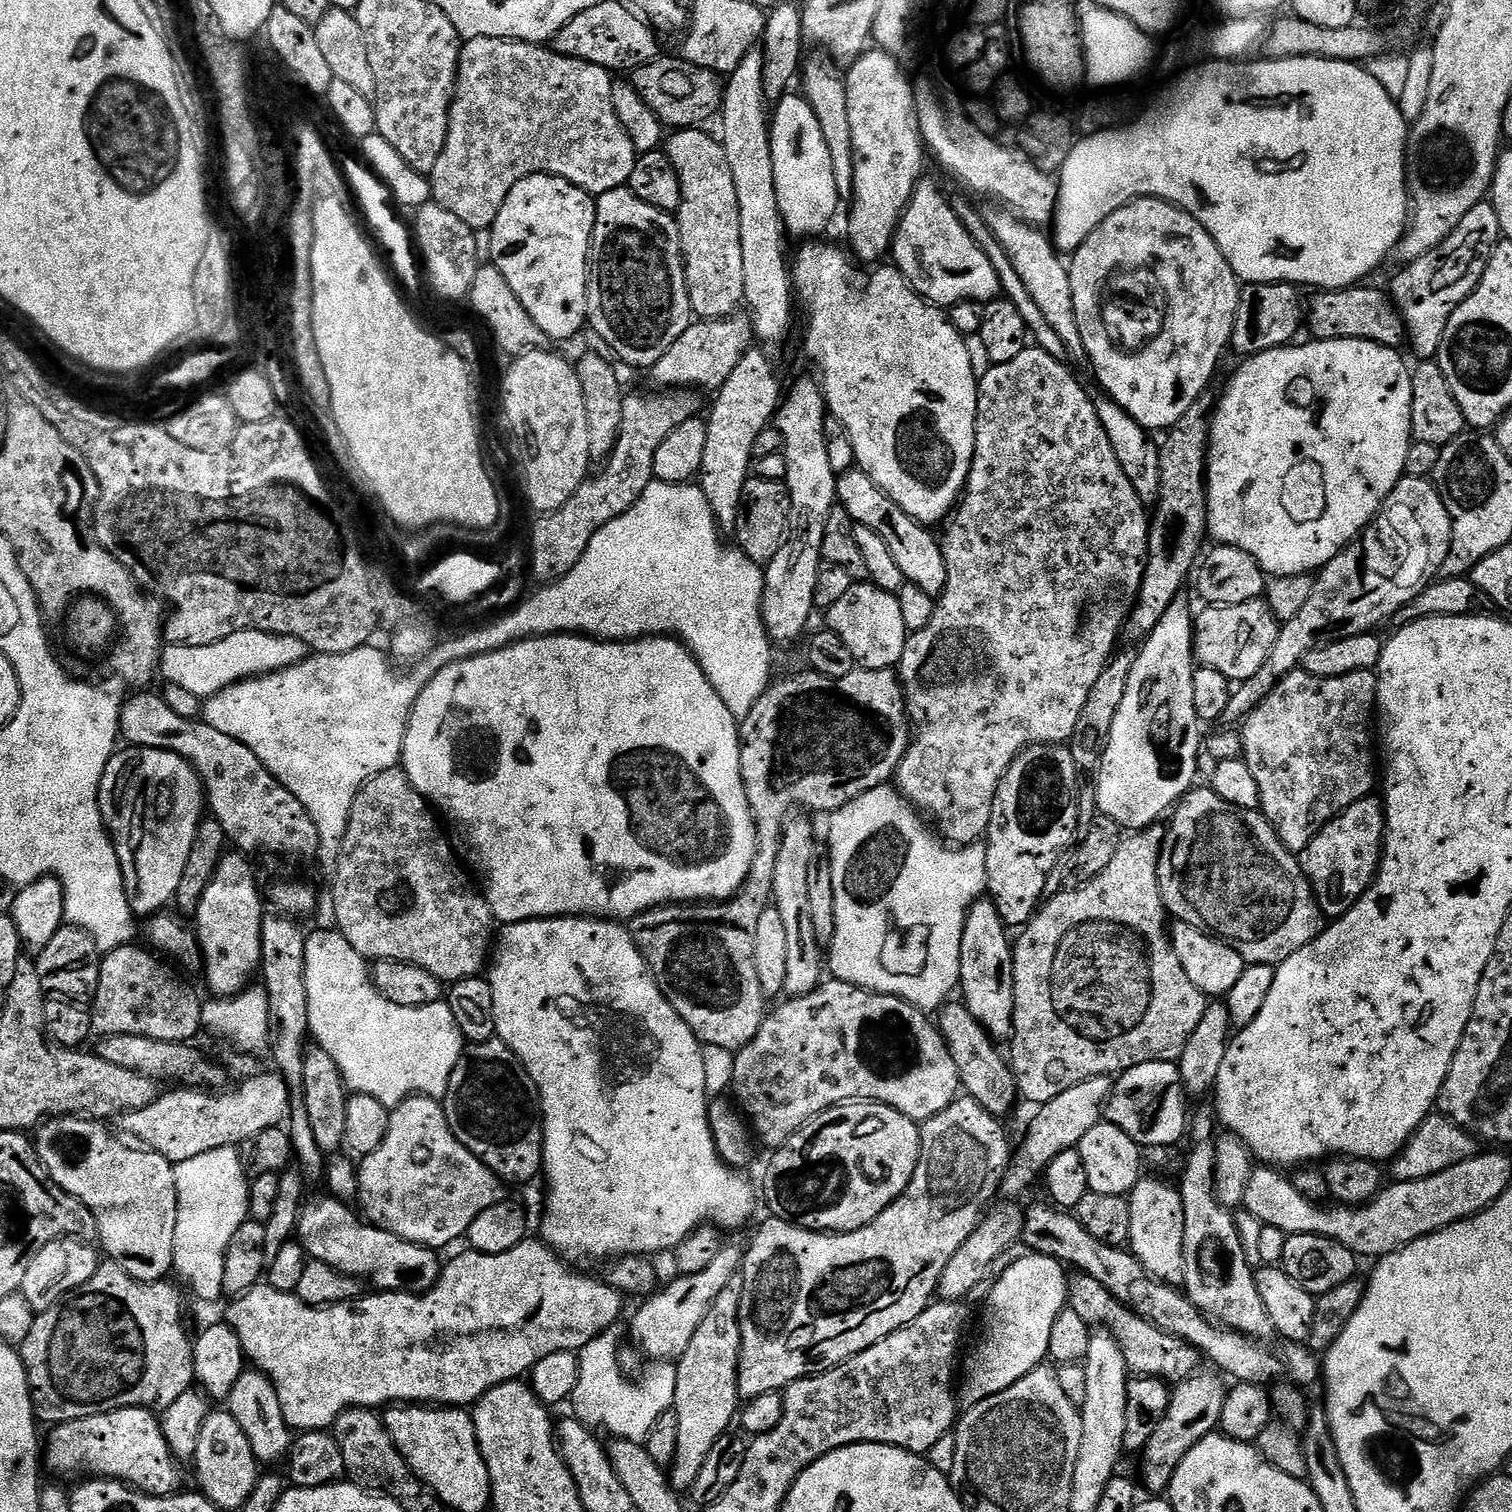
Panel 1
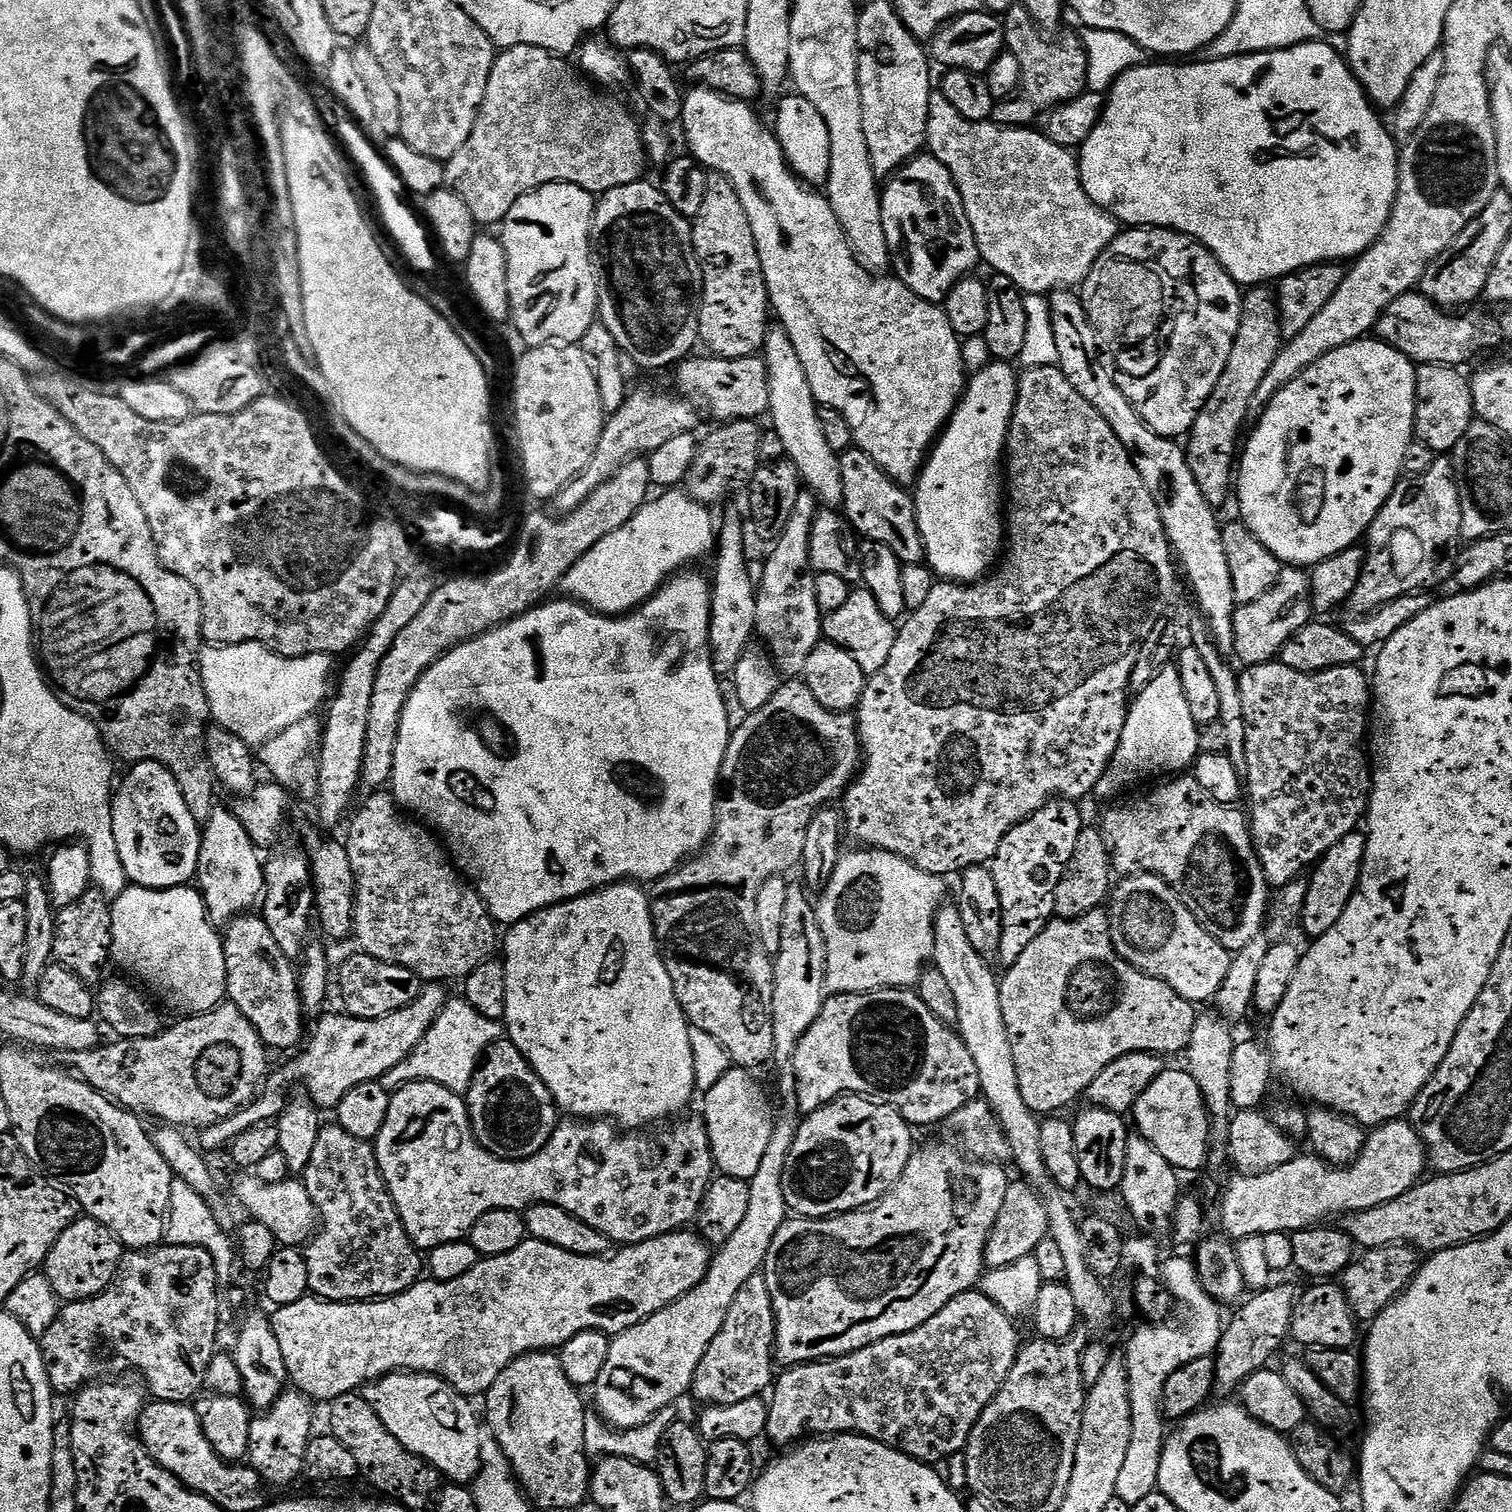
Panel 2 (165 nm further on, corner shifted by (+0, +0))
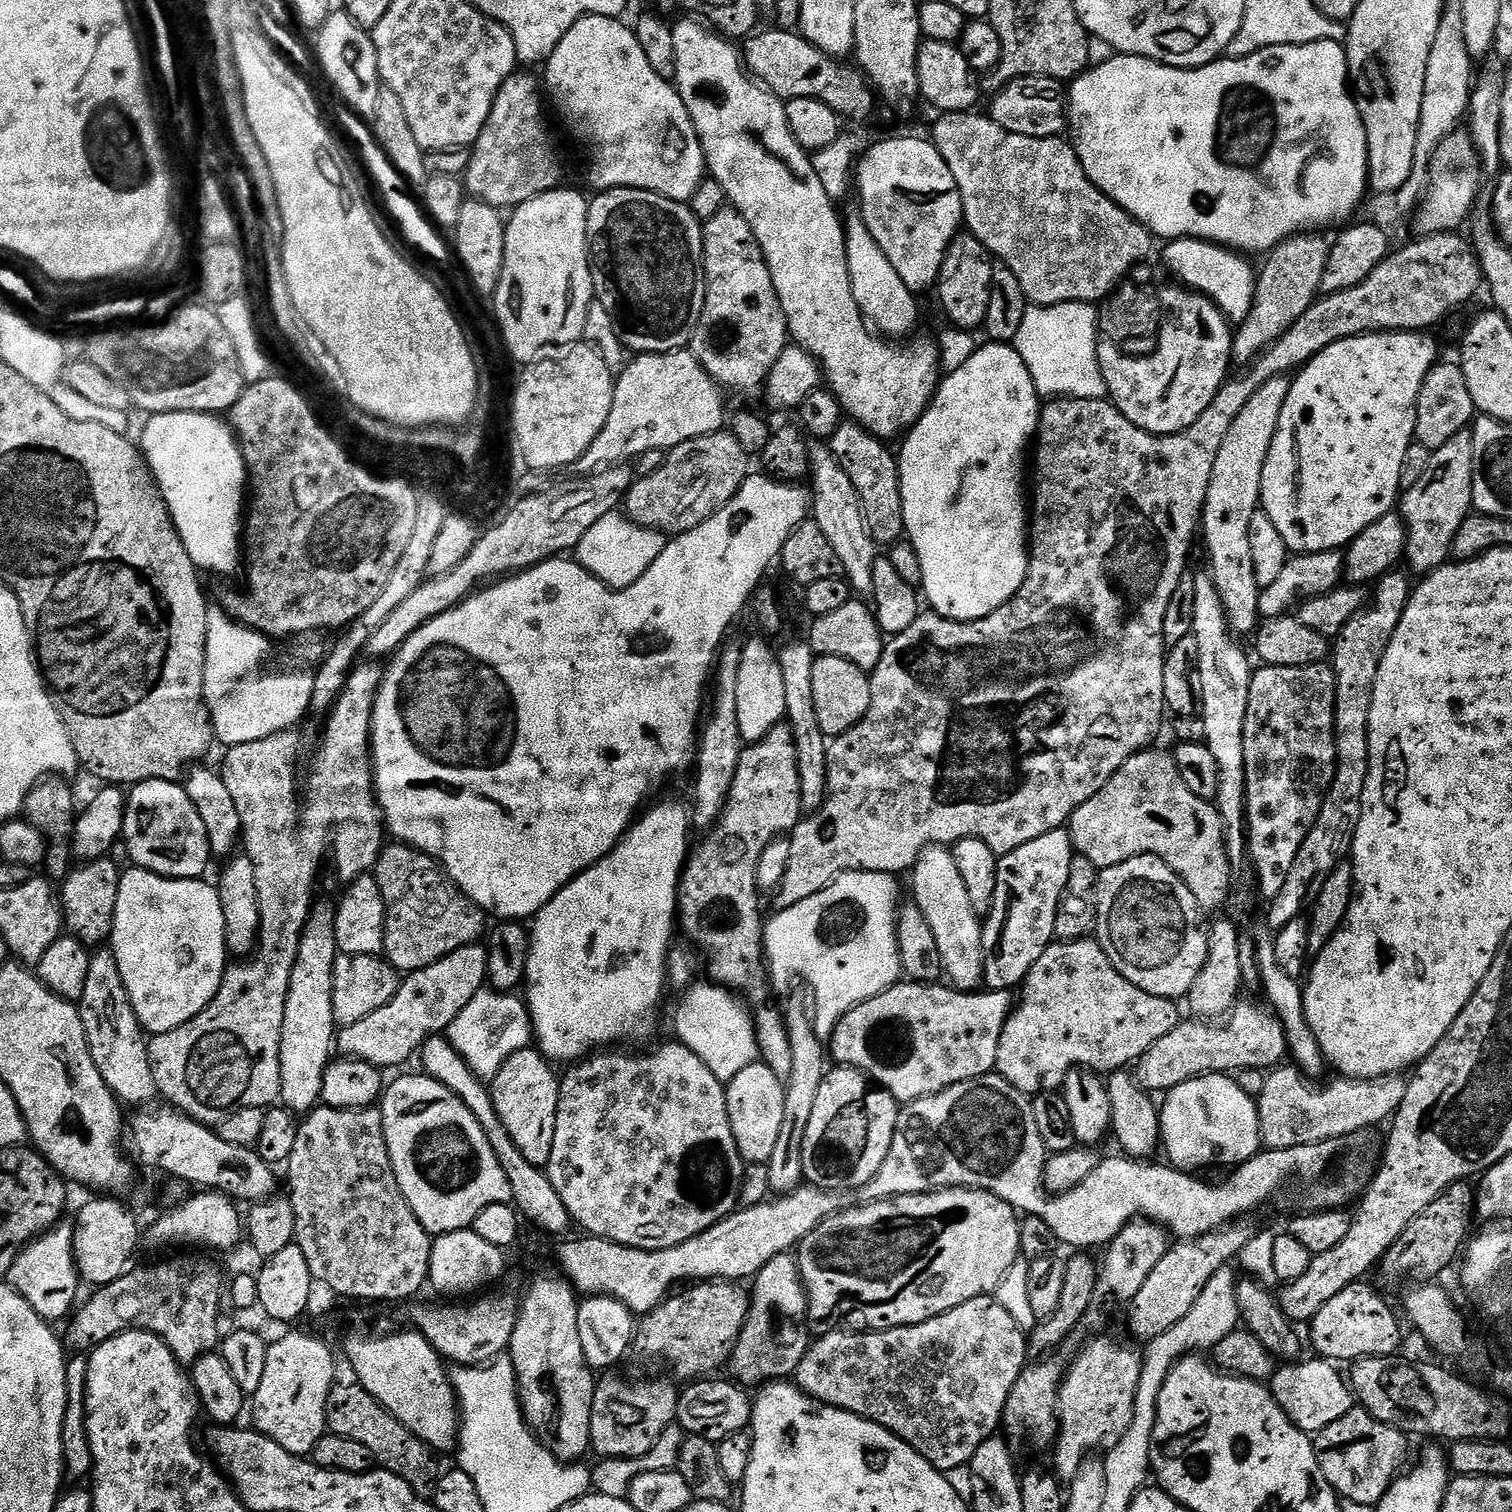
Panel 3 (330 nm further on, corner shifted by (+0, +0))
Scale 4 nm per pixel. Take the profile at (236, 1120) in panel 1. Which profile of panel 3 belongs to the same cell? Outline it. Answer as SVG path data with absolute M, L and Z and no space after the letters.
M483 943L467 944L465 948L446 954L438 962L417 972L407 973L400 981L400 989L382 1010L366 1014L362 1022L339 1029L335 1037L335 1051L341 1057L364 1060L367 1064L387 1070L415 1057L431 1036L447 1033L449 1026L466 1010L466 1002L485 987L488 979L488 950Z

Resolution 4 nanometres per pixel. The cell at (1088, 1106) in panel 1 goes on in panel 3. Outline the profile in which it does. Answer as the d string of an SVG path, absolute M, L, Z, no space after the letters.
M1247 998L1241 999L1219 1022L1185 1019L1177 1028L1170 1030L1166 1038L1158 1038L1141 1060L1136 1061L1136 1080L1147 1092L1166 1094L1182 1082L1215 1072L1239 1074L1249 1070L1271 1070L1283 1065L1288 1056L1288 1043L1280 1019L1271 1007L1260 1004L1251 1004Z

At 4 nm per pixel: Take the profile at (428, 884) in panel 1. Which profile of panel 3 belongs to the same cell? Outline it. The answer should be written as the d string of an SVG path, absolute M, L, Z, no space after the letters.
M399 842L389 843L378 858L374 875L382 890L386 906L383 955L397 972L401 974L417 972L419 968L425 968L446 958L446 954L454 954L454 950L477 943L485 935L485 913L453 882L443 867L425 852L409 848L408 845Z

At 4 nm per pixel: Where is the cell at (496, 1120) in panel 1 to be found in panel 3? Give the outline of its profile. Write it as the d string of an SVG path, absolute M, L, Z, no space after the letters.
M529 1046L510 1057L490 1081L494 1110L498 1110L502 1126L506 1126L506 1134L514 1138L514 1146L522 1150L526 1162L543 1169L547 1169L550 1150L554 1150L554 1130L558 1122L560 1082L558 1072L551 1067L555 1068L543 1052Z

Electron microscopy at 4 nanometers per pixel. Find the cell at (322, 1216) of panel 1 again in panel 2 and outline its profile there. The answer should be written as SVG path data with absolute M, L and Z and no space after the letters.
M240 1174L236 1180L236 1196L251 1219L262 1222L274 1234L277 1245L300 1248L307 1245L318 1228L318 1209L310 1198L303 1179L289 1178L282 1182L266 1183L254 1174Z

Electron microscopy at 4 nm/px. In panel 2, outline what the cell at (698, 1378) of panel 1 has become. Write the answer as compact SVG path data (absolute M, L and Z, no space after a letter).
M757 1274L742 1286L742 1290L738 1290L738 1298L734 1298L734 1306L730 1306L730 1314L726 1314L718 1338L714 1338L706 1354L702 1354L702 1362L698 1362L698 1370L692 1379L691 1395L709 1405L733 1404L767 1393L774 1384L775 1347L774 1306L763 1275Z

